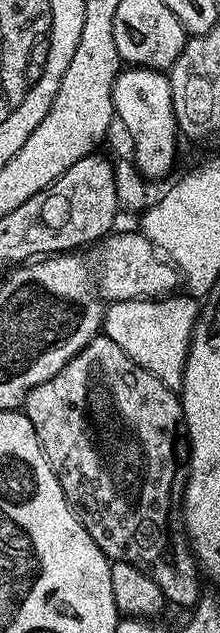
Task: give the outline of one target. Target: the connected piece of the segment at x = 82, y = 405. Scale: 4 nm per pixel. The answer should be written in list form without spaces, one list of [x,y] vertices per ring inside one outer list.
[[[97,336],[90,340],[90,344],[86,344],[86,348],[82,348],[82,352],[78,352],[65,364],[62,372],[58,372],[58,376],[38,384],[38,388],[34,388],[28,393],[22,413],[30,420],[30,424],[34,424],[34,432],[42,444],[46,460],[52,465],[56,479],[60,481],[62,492],[72,505],[72,511],[78,516],[82,528],[86,528],[86,532],[90,532],[90,540],[94,540],[94,544],[98,544],[98,548],[102,548],[102,552],[112,562],[134,564],[139,570],[146,572],[146,576],[150,576],[150,580],[154,580],[154,584],[158,584],[158,588],[162,588],[165,599],[171,605],[173,602],[176,606],[195,607],[202,597],[202,589],[200,590],[202,571],[197,563],[196,555],[192,552],[192,543],[188,540],[182,517],[184,489],[190,473],[190,442],[186,437],[184,409],[177,391],[162,384],[162,380],[158,380],[158,376],[146,372],[146,368],[134,364],[134,360],[130,360],[130,356],[126,356],[126,352],[122,352],[122,348],[118,348],[118,344],[114,344],[114,340]]]

